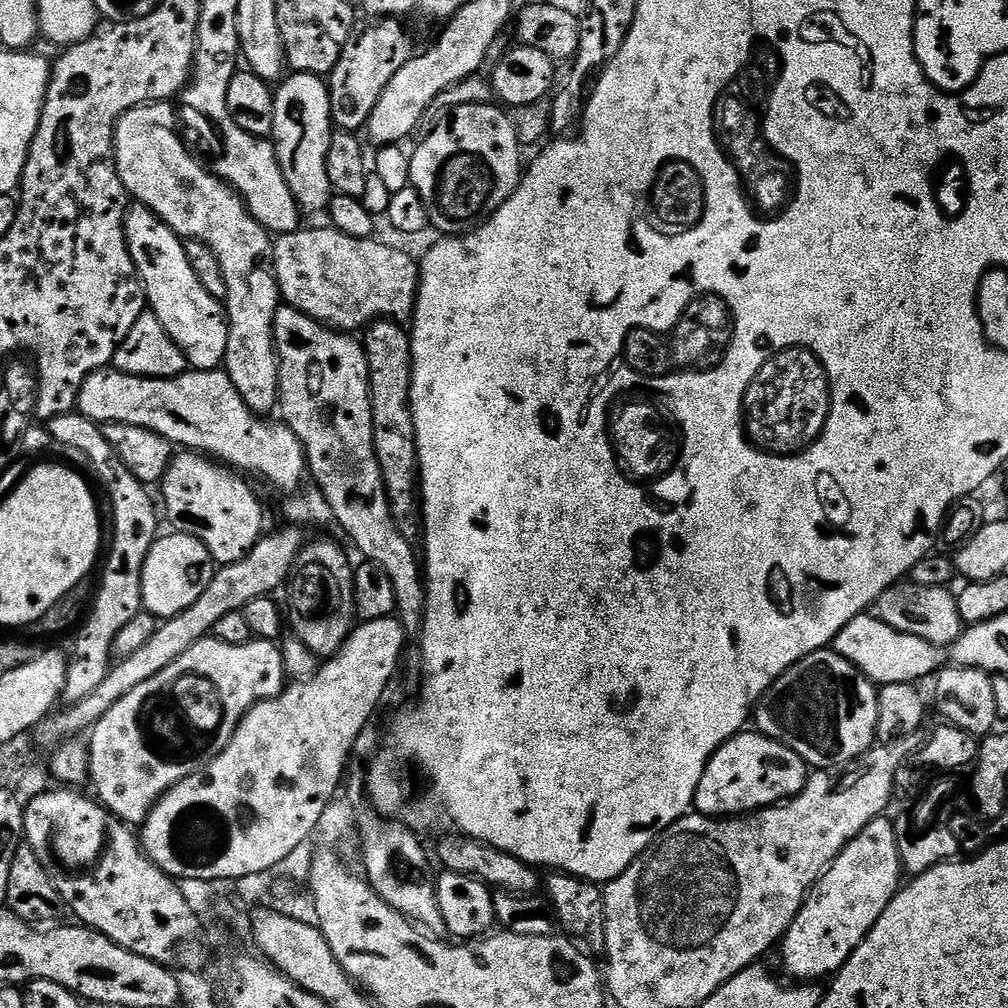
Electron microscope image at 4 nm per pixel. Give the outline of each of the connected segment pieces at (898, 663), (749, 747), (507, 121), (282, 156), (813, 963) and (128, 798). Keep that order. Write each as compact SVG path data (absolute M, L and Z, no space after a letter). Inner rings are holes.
M861 614L852 619L837 634L834 650L877 686L920 682L923 676L931 677L939 673L946 664L945 649L941 645L926 642L914 634L894 630L874 614Z
M744 730L720 745L719 750L708 760L702 780L698 782L694 808L699 815L713 818L731 818L762 808L771 808L774 804L797 796L804 789L809 775L809 765L805 764L803 758L794 750L790 750L785 744L779 744L769 736L763 736L760 732Z
M495 103L456 104L449 116L444 116L432 128L432 133L421 142L412 156L410 186L420 195L428 211L429 225L440 234L467 234L480 227L489 216L507 202L520 184L522 145L511 115Z
M292 72L279 81L274 95L274 124L270 137L276 145L278 166L301 213L323 213L332 201L330 174L326 174L326 146L334 131L328 85L314 74Z
M887 815L878 816L870 821L851 842L832 859L831 864L825 868L819 880L812 886L804 904L798 910L794 922L784 932L784 938L778 945L780 960L784 968L796 982L820 982L820 979L831 977L840 971L848 961L850 954L870 934L874 922L882 918L882 910L890 906L896 893L902 887L902 867L899 854L899 838L897 825L888 821Z
M215 638L199 640L182 658L170 662L162 674L154 674L142 686L134 686L122 702L114 702L106 714L95 724L87 737L88 774L91 787L96 787L95 795L112 815L129 826L143 825L152 808L173 788L179 780L193 776L206 767L230 742L239 726L241 718L255 704L274 698L284 691L286 677L279 647L271 640L250 639L245 644L227 644ZM156 708L164 708L168 719L168 740L172 744L155 744L148 733L148 720L156 716Z

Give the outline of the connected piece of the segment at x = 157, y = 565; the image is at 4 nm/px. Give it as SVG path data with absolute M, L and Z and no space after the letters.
M176 530L173 536L161 535L152 543L150 554L142 570L143 611L157 618L177 616L186 606L192 605L202 590L210 586L210 578L216 572L217 565L212 559L210 550L191 531Z

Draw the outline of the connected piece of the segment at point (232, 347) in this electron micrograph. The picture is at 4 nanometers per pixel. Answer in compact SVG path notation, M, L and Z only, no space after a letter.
M153 102L151 104L140 104L136 108L132 108L126 114L122 114L122 118L116 123L116 133L114 134L114 150L116 151L116 173L122 182L122 186L128 191L129 197L135 203L145 204L152 213L156 215L162 222L166 222L173 230L175 230L181 238L188 240L197 240L206 246L210 246L210 250L214 250L214 254L218 258L218 266L222 266L222 274L226 278L226 311L228 313L228 337L226 338L226 354L222 365L223 371L227 372L230 382L234 382L234 390L238 390L238 394L242 394L242 402L246 402L246 406L250 406L250 410L256 413L257 416L264 418L269 414L275 413L278 408L280 398L280 373L278 371L278 357L276 355L276 346L272 339L272 320L276 316L277 308L281 307L282 297L280 288L276 285L276 276L273 275L270 267L270 234L258 223L253 220L248 214L248 209L245 208L243 200L216 175L215 172L204 168L188 153L189 145L176 133L176 124L178 128L178 116L172 113L173 105L168 102Z

